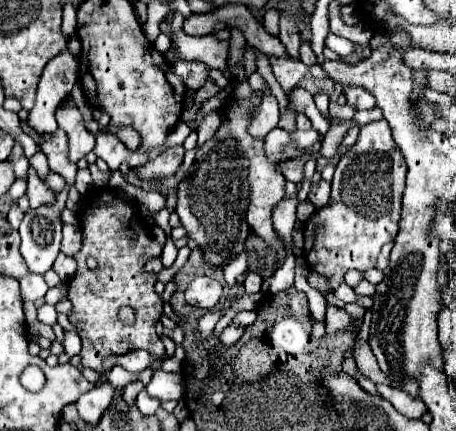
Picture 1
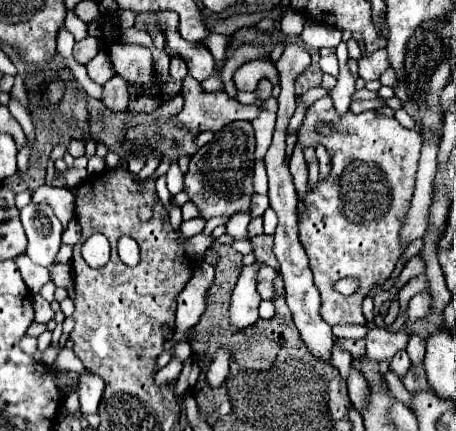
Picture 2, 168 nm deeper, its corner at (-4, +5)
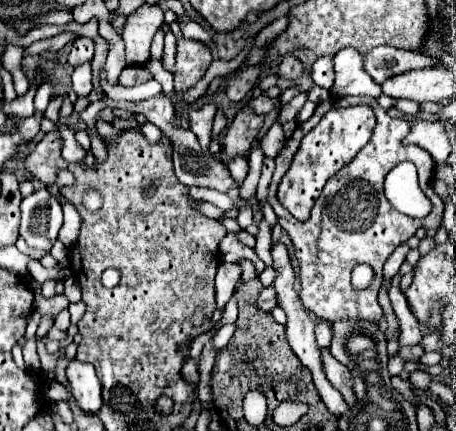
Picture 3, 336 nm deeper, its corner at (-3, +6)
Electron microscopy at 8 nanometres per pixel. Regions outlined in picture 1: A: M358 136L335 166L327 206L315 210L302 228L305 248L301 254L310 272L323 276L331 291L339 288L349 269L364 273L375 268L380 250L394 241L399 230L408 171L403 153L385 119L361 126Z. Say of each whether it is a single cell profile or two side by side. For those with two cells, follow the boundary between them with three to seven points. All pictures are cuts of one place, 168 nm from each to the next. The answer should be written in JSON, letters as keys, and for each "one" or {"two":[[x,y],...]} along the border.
{"A":"one"}

